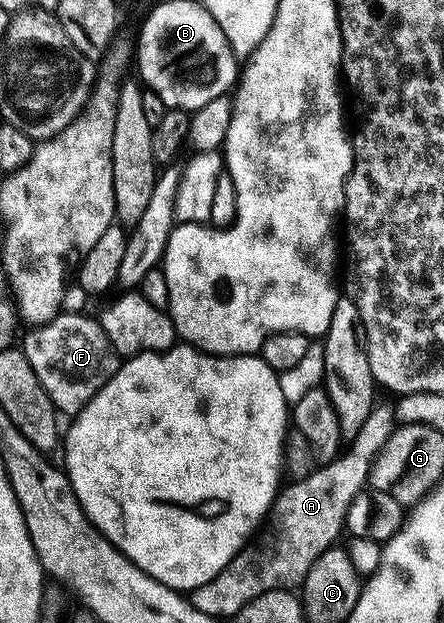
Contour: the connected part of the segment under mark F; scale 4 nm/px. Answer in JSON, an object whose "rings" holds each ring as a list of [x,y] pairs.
{"rings":[[[59,313],[57,318],[35,329],[31,338],[21,339],[20,348],[28,356],[44,392],[52,400],[59,415],[73,416],[82,411],[104,388],[120,365],[120,356],[110,345],[106,333],[97,321],[85,318],[82,314]]]}

